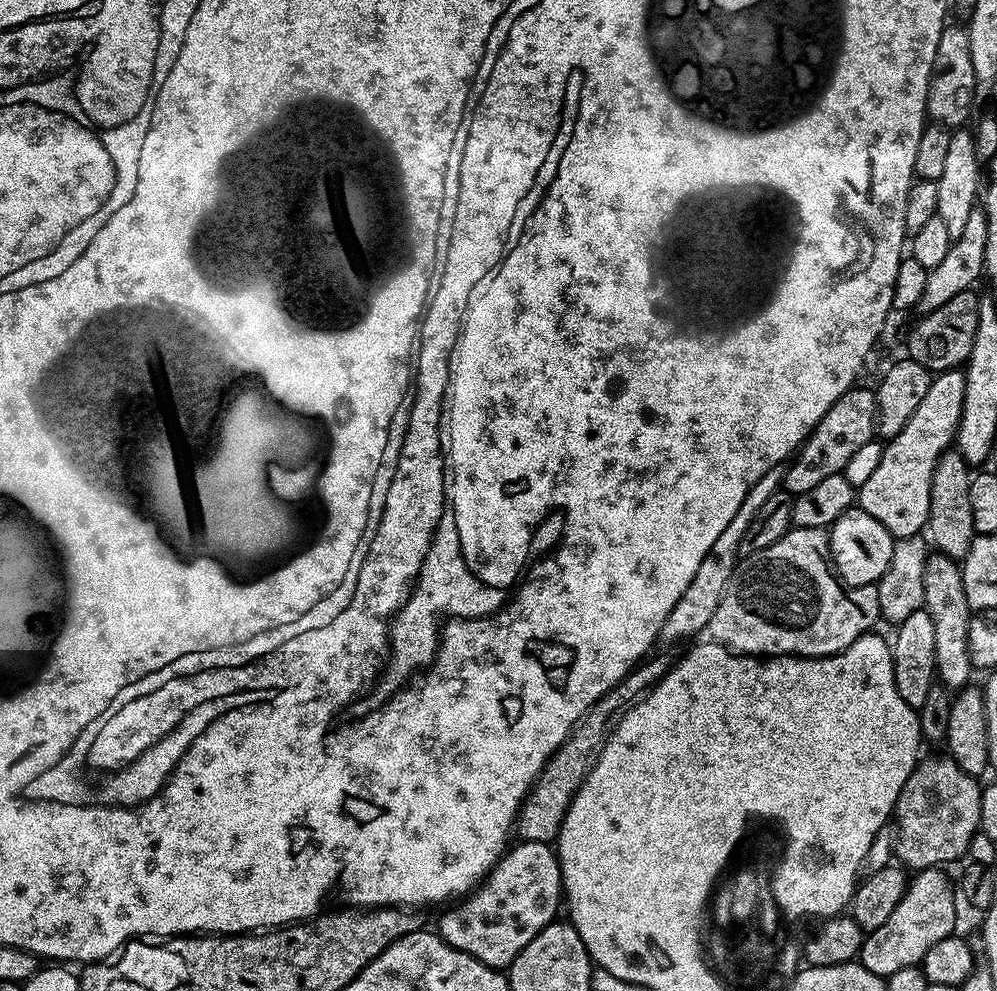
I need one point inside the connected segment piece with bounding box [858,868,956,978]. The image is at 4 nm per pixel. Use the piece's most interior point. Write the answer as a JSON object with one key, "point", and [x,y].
{"point":[926,914]}

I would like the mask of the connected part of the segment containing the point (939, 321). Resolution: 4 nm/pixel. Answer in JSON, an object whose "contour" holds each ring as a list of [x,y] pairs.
{"contour":[[[969,290],[962,294],[954,294],[950,302],[942,302],[933,312],[925,312],[920,321],[912,328],[908,336],[907,355],[914,362],[926,366],[929,372],[948,372],[952,368],[960,368],[965,363],[974,346],[974,334],[978,330],[978,310],[981,297]]]}

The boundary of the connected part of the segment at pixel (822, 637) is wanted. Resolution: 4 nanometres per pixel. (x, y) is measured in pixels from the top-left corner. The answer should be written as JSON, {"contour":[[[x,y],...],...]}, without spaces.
{"contour":[[[793,526],[789,528],[785,536],[778,538],[778,542],[774,542],[774,546],[766,546],[766,550],[751,552],[737,563],[735,570],[732,572],[730,582],[722,594],[722,602],[718,606],[718,610],[714,610],[714,618],[710,618],[706,632],[707,635],[712,635],[709,637],[715,643],[721,644],[724,648],[731,648],[733,652],[746,656],[758,656],[761,658],[770,656],[833,656],[842,650],[846,650],[846,646],[854,643],[859,636],[869,635],[875,629],[872,627],[875,626],[876,620],[879,621],[880,619],[881,614],[880,607],[878,606],[876,584],[863,584],[857,588],[850,588],[837,576],[836,569],[832,566],[832,555],[828,545],[827,531],[822,528],[798,528]]]}

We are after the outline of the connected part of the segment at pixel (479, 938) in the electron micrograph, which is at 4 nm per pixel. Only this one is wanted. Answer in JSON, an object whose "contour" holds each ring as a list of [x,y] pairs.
{"contour":[[[520,840],[513,843],[508,851],[500,857],[500,861],[488,871],[485,879],[463,902],[449,907],[440,920],[438,934],[454,950],[462,950],[470,954],[470,958],[478,958],[486,966],[497,970],[507,970],[526,950],[526,946],[537,934],[557,919],[556,911],[562,908],[562,885],[560,883],[560,859],[556,857],[552,844]]]}

